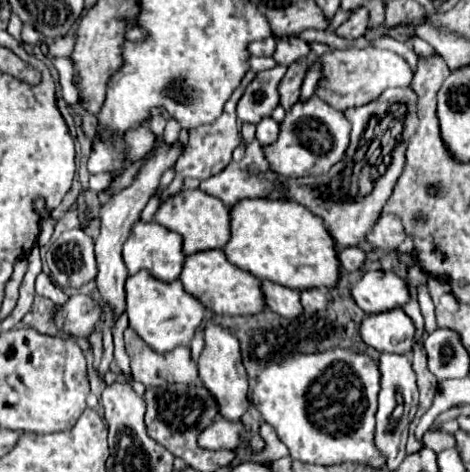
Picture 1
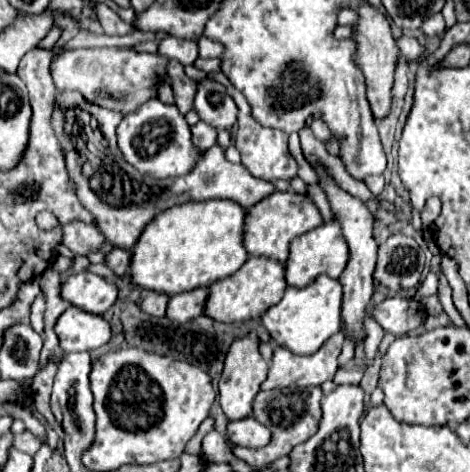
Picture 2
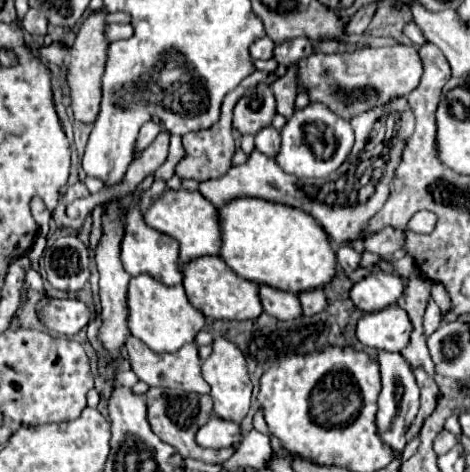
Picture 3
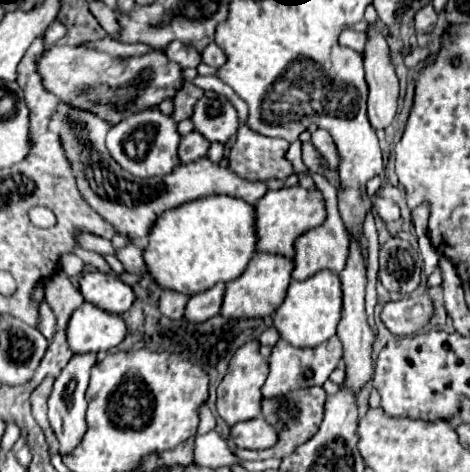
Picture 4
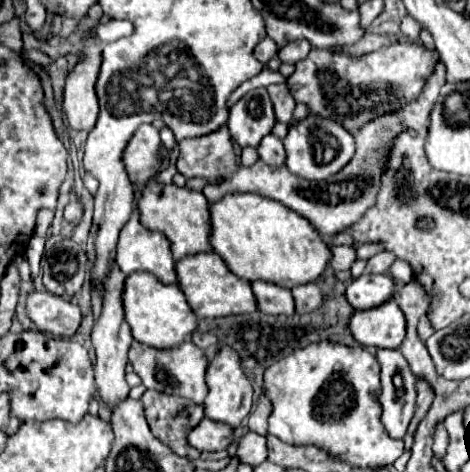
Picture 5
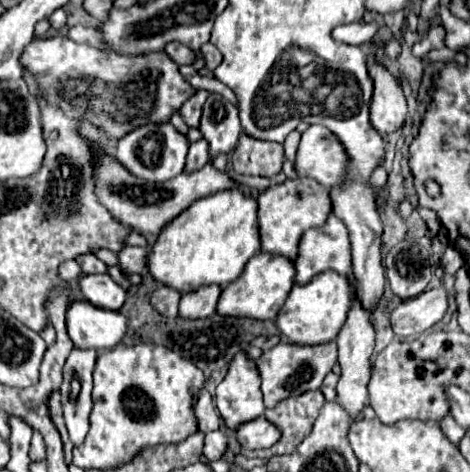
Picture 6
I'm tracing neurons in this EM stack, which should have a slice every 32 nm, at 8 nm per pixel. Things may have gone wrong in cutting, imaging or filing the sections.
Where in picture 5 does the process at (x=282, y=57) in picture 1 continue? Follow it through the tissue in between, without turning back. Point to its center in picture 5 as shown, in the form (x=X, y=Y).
(x=293, y=52)

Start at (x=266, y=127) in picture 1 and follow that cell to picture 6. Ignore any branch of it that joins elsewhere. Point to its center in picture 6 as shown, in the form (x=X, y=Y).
(x=198, y=156)

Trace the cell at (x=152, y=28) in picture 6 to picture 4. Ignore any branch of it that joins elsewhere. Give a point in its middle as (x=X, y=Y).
(x=185, y=15)

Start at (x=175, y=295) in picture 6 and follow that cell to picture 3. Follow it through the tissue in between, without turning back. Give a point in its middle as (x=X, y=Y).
(x=313, y=301)

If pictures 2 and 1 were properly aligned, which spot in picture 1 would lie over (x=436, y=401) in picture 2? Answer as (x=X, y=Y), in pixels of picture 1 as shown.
(x=36, y=407)

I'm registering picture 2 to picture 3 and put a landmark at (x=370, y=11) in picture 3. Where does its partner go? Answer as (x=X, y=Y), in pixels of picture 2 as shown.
(x=99, y=11)

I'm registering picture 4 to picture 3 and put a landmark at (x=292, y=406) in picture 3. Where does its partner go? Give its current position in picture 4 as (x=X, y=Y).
(x=172, y=409)

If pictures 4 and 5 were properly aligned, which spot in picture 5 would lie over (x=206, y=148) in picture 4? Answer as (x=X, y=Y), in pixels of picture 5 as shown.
(x=257, y=147)

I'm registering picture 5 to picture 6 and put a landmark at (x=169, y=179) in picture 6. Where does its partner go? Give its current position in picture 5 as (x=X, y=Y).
(x=304, y=179)

